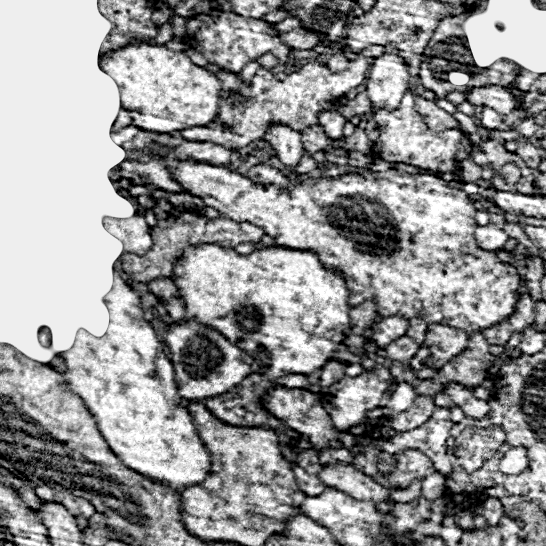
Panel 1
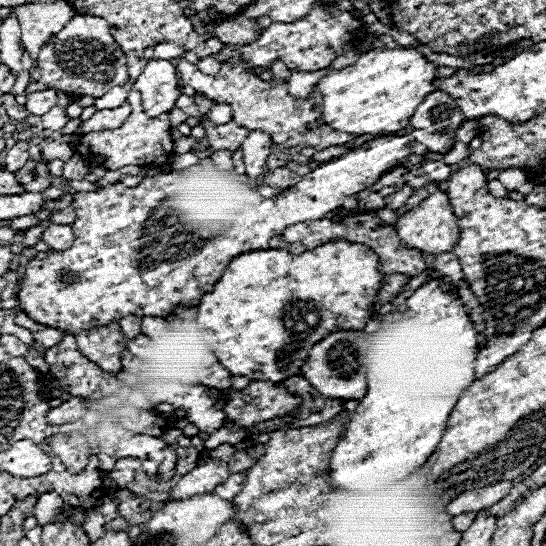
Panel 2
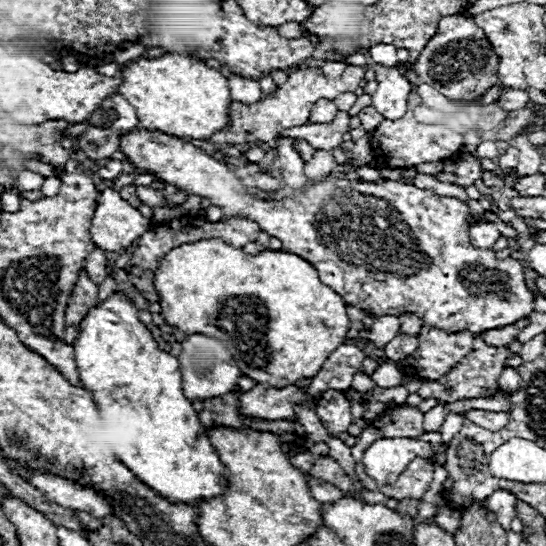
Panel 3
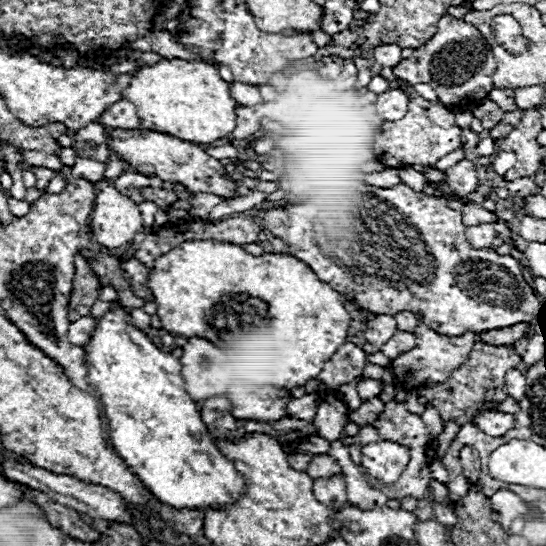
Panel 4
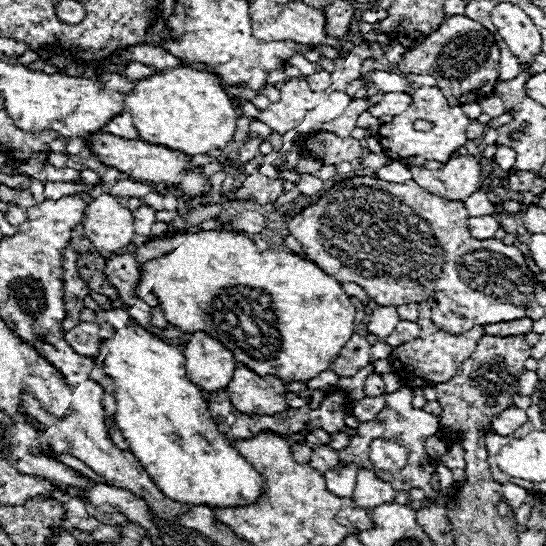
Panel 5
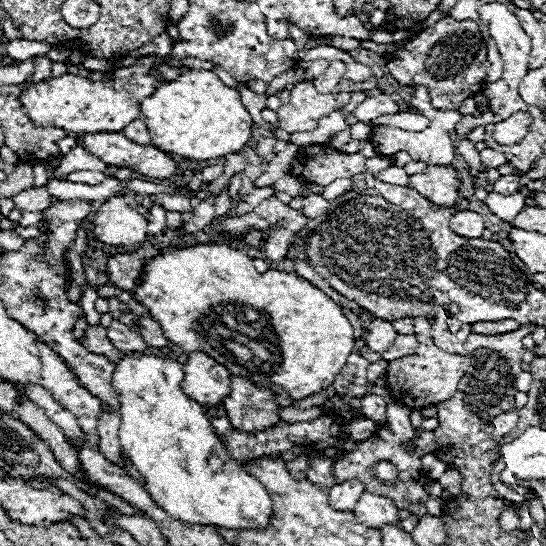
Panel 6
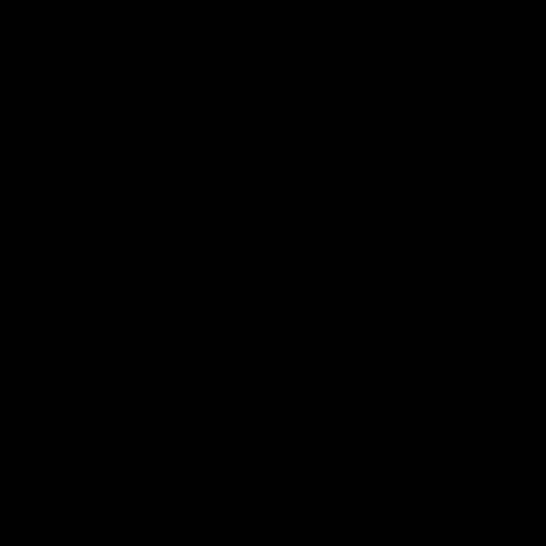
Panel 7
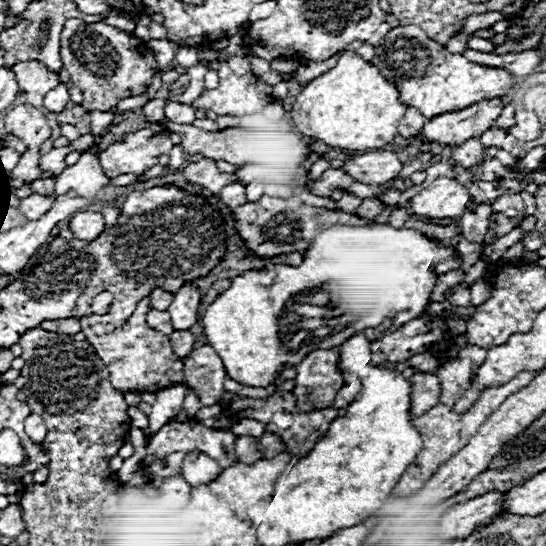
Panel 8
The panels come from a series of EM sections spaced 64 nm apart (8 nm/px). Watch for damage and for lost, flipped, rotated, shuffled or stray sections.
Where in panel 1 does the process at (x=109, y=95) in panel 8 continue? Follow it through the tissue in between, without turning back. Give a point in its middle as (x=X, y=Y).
(x=462, y=54)

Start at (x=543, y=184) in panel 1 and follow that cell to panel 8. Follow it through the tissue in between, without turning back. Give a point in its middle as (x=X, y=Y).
(x=44, y=188)

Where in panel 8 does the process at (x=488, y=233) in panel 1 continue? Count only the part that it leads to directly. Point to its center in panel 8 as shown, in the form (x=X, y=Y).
(x=86, y=226)

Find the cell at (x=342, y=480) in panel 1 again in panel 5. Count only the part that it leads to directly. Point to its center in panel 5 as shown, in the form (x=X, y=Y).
(x=325, y=457)

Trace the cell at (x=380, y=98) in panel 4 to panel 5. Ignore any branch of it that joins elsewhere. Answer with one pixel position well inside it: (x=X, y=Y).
(x=394, y=103)

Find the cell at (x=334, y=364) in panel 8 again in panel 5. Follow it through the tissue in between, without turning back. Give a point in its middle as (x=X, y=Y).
(x=250, y=394)

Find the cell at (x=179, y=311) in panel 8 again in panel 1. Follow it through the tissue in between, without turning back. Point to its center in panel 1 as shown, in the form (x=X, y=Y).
(x=390, y=329)

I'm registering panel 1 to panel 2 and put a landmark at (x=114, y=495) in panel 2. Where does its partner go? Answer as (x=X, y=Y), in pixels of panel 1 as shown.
(x=431, y=495)

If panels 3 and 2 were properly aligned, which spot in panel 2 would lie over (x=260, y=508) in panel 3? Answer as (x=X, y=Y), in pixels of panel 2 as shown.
(x=285, y=508)

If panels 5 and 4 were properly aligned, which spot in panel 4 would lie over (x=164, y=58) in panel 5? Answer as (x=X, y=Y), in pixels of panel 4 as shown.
(x=170, y=50)

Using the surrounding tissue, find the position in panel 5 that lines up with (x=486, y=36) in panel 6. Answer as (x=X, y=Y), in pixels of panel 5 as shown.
(x=497, y=37)

